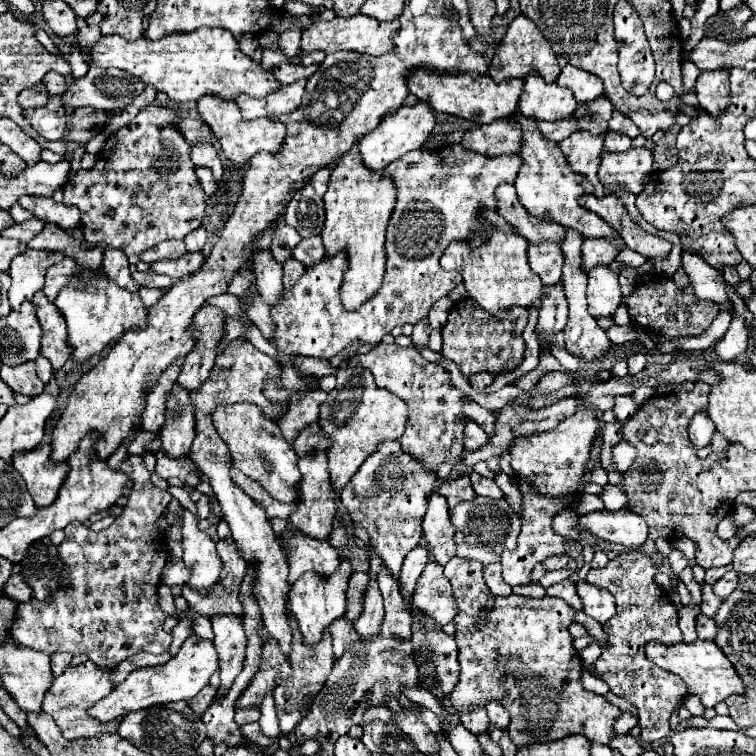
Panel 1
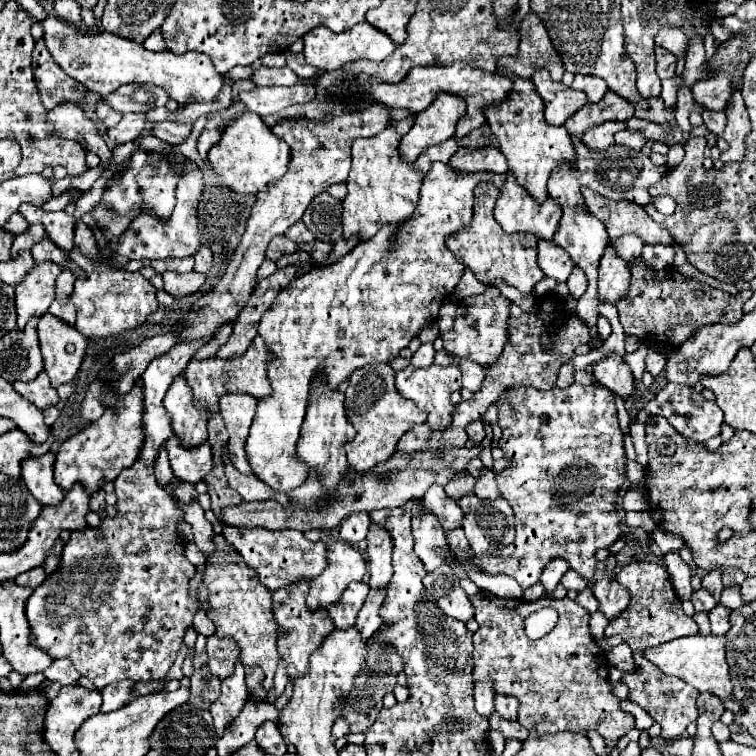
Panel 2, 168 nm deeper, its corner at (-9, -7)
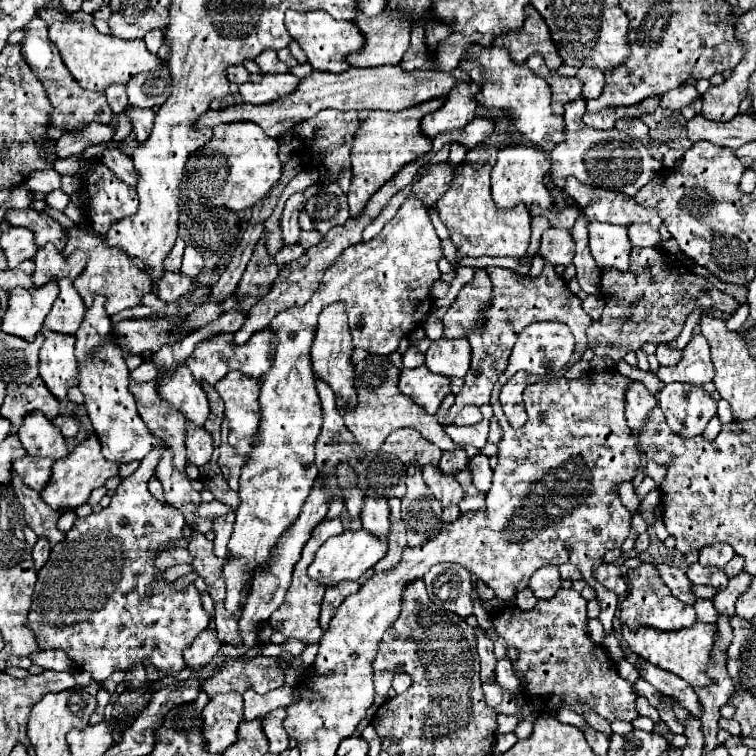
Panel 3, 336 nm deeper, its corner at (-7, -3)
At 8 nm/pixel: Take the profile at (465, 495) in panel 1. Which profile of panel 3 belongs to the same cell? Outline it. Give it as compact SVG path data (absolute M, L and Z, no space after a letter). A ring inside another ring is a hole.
M457 446L455 450L449 450L449 452L443 452L441 456L441 462L439 462L439 468L445 472L445 474L457 474L459 470L463 470L467 466L469 458L465 454L465 448L463 446Z

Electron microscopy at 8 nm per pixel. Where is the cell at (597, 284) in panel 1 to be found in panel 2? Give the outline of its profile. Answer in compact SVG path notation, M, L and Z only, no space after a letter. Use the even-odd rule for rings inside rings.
M611 248L605 250L599 264L599 300L607 304L617 304L627 296L631 272L627 262L621 260Z

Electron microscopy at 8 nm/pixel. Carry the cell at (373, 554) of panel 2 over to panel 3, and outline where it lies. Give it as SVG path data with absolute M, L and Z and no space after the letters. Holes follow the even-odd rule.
M365 500L361 508L363 528L377 538L389 536L389 504L387 500Z

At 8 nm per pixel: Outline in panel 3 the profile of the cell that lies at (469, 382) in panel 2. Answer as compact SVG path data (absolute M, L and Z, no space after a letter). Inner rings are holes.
M441 338L437 342L431 342L425 358L425 364L431 372L449 378L463 378L471 364L471 346L465 338Z

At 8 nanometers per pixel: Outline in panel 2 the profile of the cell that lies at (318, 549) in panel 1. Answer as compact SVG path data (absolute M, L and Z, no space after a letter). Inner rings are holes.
M225 526L223 528L223 534L227 538L227 542L243 556L243 560L257 570L259 574L259 580L271 590L279 590L279 588L285 588L289 584L295 584L299 580L305 580L309 582L309 578L317 578L325 566L327 566L327 544L317 540L317 542L311 542L307 540L299 530L267 530L267 528L235 528L235 526Z

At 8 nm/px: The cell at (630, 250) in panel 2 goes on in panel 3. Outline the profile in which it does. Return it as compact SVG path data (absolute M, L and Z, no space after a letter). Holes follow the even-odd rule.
M633 224L629 226L629 240L633 246L657 246L661 236L659 230L651 224Z

